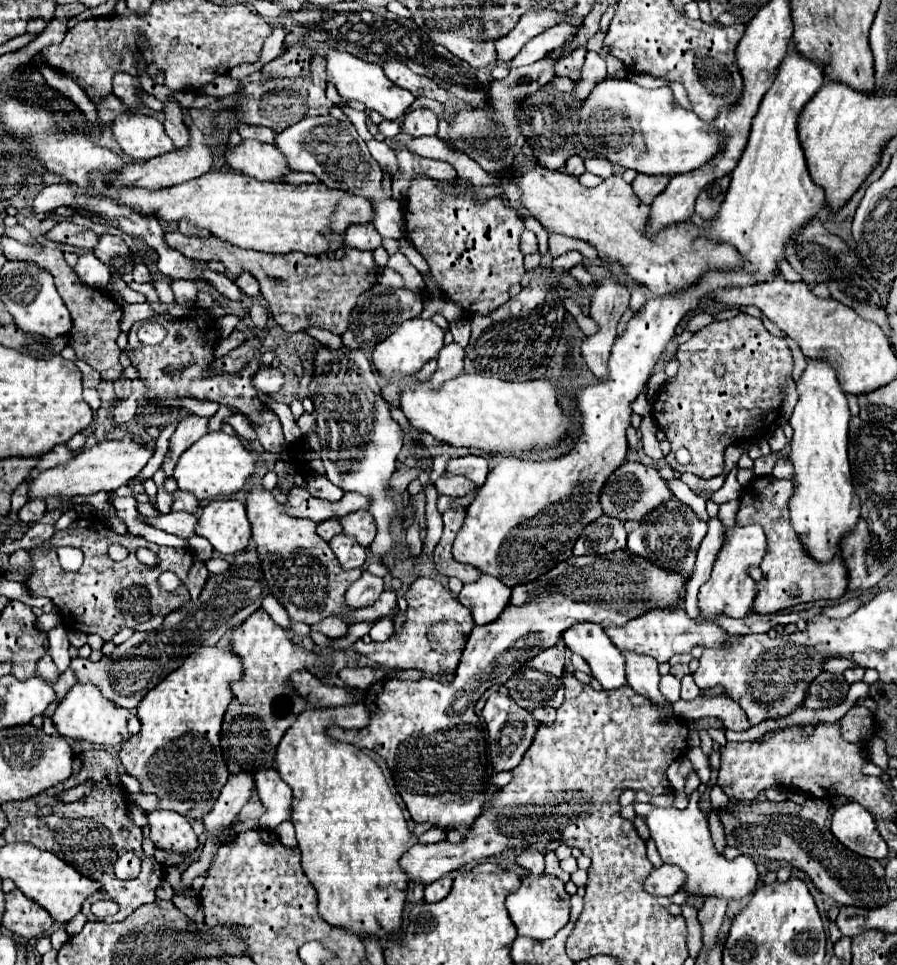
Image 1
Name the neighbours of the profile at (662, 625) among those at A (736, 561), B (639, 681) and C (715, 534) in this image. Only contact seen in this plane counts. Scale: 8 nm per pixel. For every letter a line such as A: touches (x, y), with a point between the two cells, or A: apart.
A: touches (705, 620)
B: touches (643, 654)
C: touches (688, 614)

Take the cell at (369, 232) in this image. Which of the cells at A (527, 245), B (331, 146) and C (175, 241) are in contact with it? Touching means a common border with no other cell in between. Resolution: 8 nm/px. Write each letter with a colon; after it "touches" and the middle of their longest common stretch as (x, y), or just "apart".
A: apart
B: touches (377, 230)
C: touches (360, 250)

